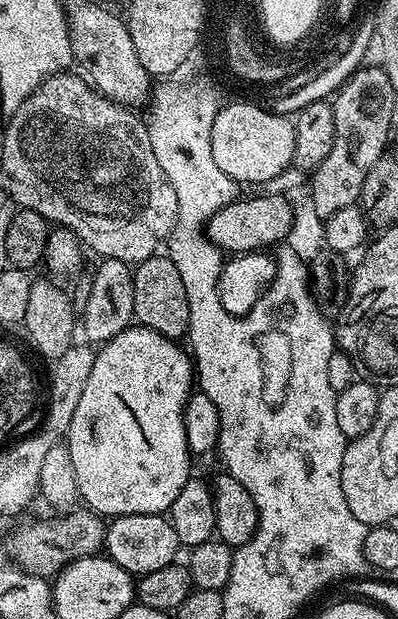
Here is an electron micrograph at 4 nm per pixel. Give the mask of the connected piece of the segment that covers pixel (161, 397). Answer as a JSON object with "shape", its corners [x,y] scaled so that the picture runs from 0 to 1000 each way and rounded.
{"shape":[[[332,525],[241,565],[224,616],[214,616],[183,680],[173,680],[163,717],[183,742],[198,806],[251,835],[427,827],[455,784],[482,772],[485,737],[465,712],[460,669],[492,604],[482,575],[450,559],[442,549],[384,532]]]}

